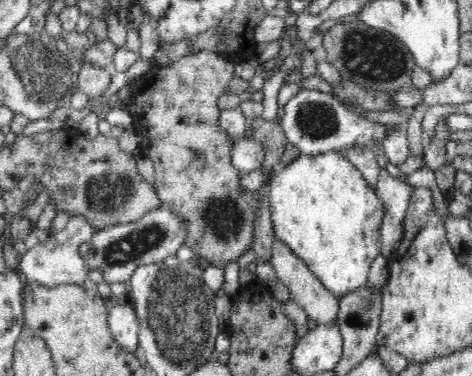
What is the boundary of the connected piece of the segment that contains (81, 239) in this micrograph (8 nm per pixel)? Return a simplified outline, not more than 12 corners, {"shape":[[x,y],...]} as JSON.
{"shape":[[81,213],[23,250],[28,281],[85,285],[95,233]]}

